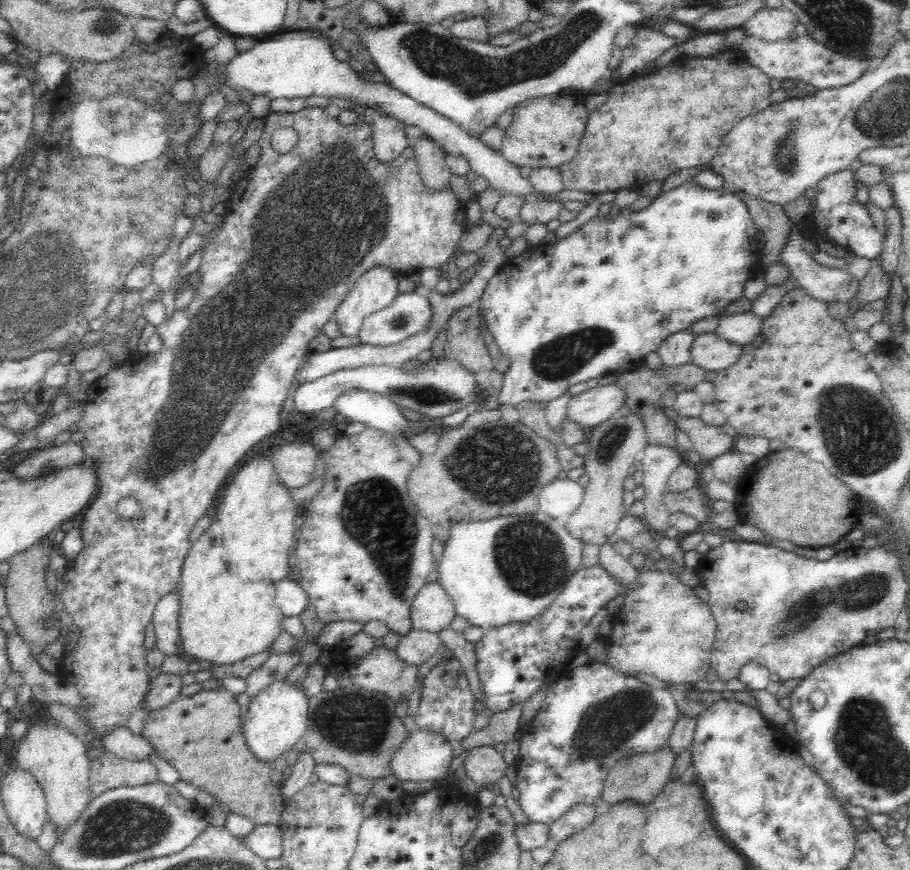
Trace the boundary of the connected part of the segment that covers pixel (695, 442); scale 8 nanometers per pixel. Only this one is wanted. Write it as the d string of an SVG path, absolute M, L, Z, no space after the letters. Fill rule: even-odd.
M672 407L663 409L676 429L688 436L692 450L696 451L702 459L716 458L734 448L735 438L724 434L720 427L705 424L699 417L682 417Z

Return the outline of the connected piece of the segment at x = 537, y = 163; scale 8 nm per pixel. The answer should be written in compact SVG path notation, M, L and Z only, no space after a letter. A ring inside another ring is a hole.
M568 90L550 96L529 98L523 100L516 105L515 116L508 128L504 129L504 137L501 147L498 149L503 157L516 165L518 168L528 166L528 168L559 167L564 162L568 162L578 152L578 144L580 144L580 136L586 128L588 122L589 111L583 102L584 95L572 90Z

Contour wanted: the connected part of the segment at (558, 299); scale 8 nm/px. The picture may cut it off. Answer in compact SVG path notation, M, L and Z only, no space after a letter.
M690 178L678 187L657 195L652 199L650 206L639 212L631 212L626 207L613 220L606 221L604 216L597 216L552 245L540 244L538 247L525 250L516 257L508 258L496 275L490 278L480 302L476 305L480 306L478 312L484 316L488 332L492 333L496 345L509 363L508 370L503 374L499 402L515 407L526 406L528 403L548 403L568 392L571 386L579 382L592 381L593 378L604 374L633 372L644 365L644 358L648 353L657 351L668 334L695 329L699 319L715 315L728 305L740 301L743 297L743 286L752 278L750 269L760 260L756 225L746 208L746 204L740 197L723 186L713 190L706 189L699 185L695 178Z

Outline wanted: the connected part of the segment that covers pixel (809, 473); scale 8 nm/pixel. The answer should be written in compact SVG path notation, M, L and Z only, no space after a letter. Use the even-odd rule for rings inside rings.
M783 448L748 466L737 489L735 510L742 523L752 524L766 534L772 532L774 538L790 540L796 546L814 548L844 539L844 534L856 527L861 511L859 503L860 498L822 464L812 462L796 449Z

